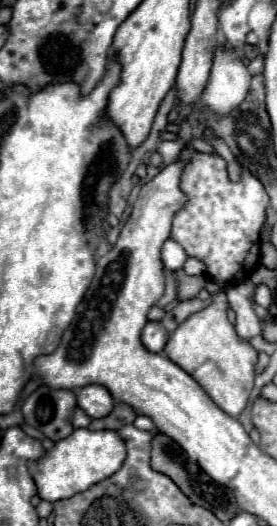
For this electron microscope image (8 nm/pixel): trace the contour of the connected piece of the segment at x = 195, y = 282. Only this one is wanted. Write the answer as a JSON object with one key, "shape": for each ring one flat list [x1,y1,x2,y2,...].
{"shape":[[181,270,175,272,177,276,177,300,191,300,205,288,205,276,187,276]]}

